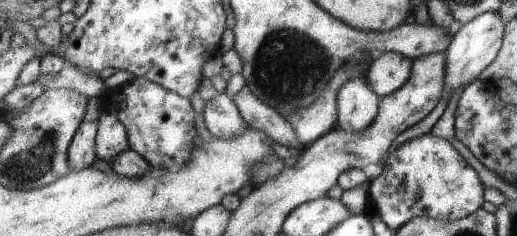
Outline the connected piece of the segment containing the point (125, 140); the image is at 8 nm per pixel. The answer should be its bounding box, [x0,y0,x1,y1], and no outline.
[97,111,130,163]

